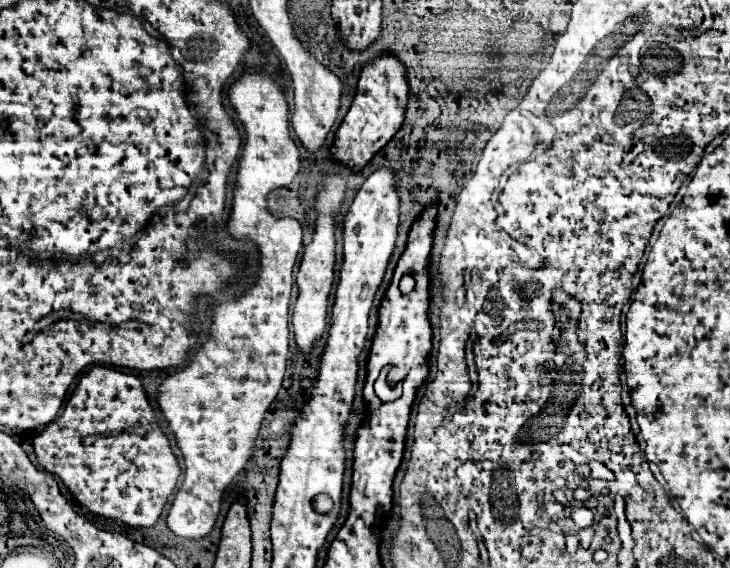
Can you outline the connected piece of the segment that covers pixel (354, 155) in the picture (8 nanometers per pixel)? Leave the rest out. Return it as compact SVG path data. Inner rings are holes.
M384 54L376 58L376 62L364 66L358 82L358 92L354 96L354 102L340 124L336 132L336 140L330 148L332 160L346 164L352 172L360 172L372 156L386 146L392 136L398 132L398 128L404 122L404 112L408 104L408 82L406 82L406 70L402 62L392 56Z

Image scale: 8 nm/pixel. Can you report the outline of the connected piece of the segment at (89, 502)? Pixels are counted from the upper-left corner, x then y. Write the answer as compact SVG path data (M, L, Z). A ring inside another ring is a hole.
M94 366L80 378L62 414L34 438L34 452L38 462L48 472L60 476L74 498L92 514L114 518L136 528L148 528L156 524L180 476L178 460L172 454L168 438L154 420L154 408L150 406L140 380L132 374L124 374L106 366ZM142 418L144 430L134 430L142 424Z

